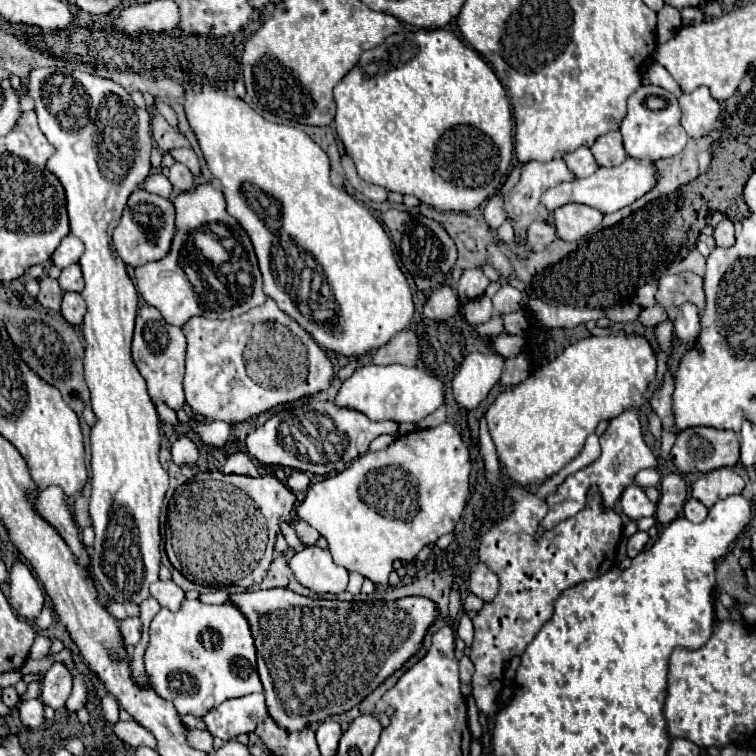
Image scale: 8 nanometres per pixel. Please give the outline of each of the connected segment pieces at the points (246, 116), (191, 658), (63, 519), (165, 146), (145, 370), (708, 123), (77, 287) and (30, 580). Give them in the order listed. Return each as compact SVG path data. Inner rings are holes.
M209 84L201 86L201 88L193 86L191 90L187 90L185 98L183 98L183 108L185 108L189 124L191 124L195 136L201 144L207 166L225 192L227 212L233 218L237 218L237 222L245 228L245 232L249 234L249 238L253 242L253 248L255 248L255 254L257 254L257 260L259 260L259 270L263 274L263 292L269 298L273 298L285 314L289 314L299 326L303 326L321 348L331 350L331 352L341 354L341 356L347 356L347 358L367 356L373 350L385 346L397 332L407 328L407 324L411 322L413 312L415 312L413 310L413 298L411 298L409 282L407 282L405 274L401 272L401 268L397 266L395 252L391 248L389 236L385 234L383 226L371 216L371 212L365 206L361 206L355 198L351 198L343 188L335 188L331 184L331 180L329 180L329 158L305 132L301 132L293 126L285 126L285 124L271 124L265 118L261 118L255 110L251 110L251 106L245 104L241 98L227 96L225 92L221 92L215 86L209 86Z
M185 600L179 612L171 612L167 608L161 608L161 612L151 622L151 642L145 650L145 670L147 678L153 686L153 690L173 702L179 714L191 714L191 716L205 716L211 708L219 706L221 702L229 698L239 698L253 692L263 692L259 674L257 674L257 652L251 636L251 626L247 624L247 618L235 608L233 604L223 606L211 606L203 604L201 600ZM201 630L221 630L223 646L207 650L201 640Z
M49 486L45 490L37 490L37 494L29 494L31 502L35 504L35 510L53 526L57 532L61 532L61 538L71 548L77 564L85 570L89 570L89 554L85 546L79 540L79 528L67 508L65 494L59 486Z
M161 114L153 116L153 138L163 152L173 148L189 148L189 140L177 128L169 126Z
M153 306L139 308L133 334L133 362L141 372L141 376L147 380L151 400L159 400L173 410L181 410L185 406L185 394L183 394L185 350L187 350L187 338L181 328L167 324L159 314L159 310Z
M699 86L695 92L683 94L681 104L681 124L691 138L703 138L717 130L719 116L723 112L721 104L711 96L709 88Z
M71 264L61 270L59 276L59 286L63 292L83 292L83 276L81 276L81 266Z
M17 560L11 568L9 574L9 604L11 608L27 620L35 620L43 608L45 596L43 590L37 582L37 578L33 576L33 572L29 570L29 566L21 560Z

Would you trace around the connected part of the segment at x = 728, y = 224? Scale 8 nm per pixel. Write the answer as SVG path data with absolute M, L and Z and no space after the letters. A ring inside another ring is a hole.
M723 218L717 228L715 228L715 234L713 234L717 246L723 246L723 248L729 248L731 244L735 244L735 234L733 234L733 222L729 218Z

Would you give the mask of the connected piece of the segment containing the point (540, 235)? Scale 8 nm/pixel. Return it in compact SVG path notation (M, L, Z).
M533 222L529 226L529 232L527 232L527 244L535 250L535 252L541 252L545 250L551 242L555 242L559 236L555 232L555 226L551 224L543 224L543 222Z

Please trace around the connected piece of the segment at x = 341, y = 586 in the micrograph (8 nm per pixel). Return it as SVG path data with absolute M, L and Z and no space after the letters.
M307 546L289 562L295 578L317 594L339 594L347 588L347 570L337 566L329 550Z

